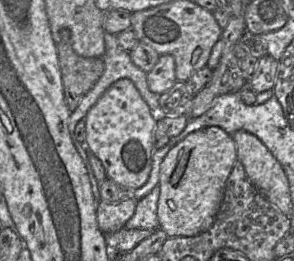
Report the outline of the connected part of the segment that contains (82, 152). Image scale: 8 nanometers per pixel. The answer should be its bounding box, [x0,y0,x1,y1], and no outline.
[68,32,164,207]

